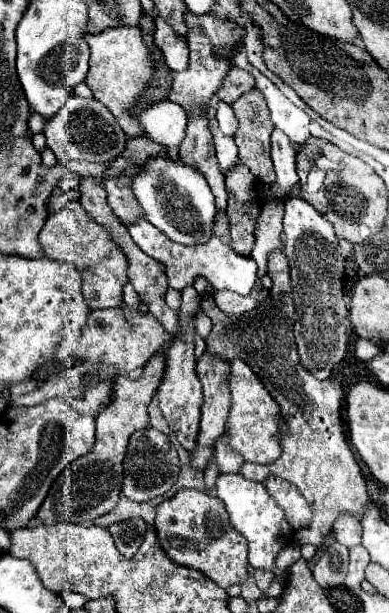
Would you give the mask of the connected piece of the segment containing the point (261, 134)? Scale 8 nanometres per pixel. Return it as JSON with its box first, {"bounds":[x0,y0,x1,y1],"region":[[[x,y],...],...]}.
{"bounds":[232,90,274,186],"region":[[[250,90],[250,92],[242,94],[238,98],[238,102],[232,104],[232,110],[238,118],[238,130],[234,134],[234,140],[240,150],[240,162],[244,166],[248,166],[248,170],[254,174],[254,178],[262,186],[266,186],[266,184],[270,184],[270,180],[274,180],[274,166],[272,166],[272,158],[270,158],[270,134],[272,134],[274,126],[270,124],[266,102],[262,100],[262,94],[258,90]]]}

